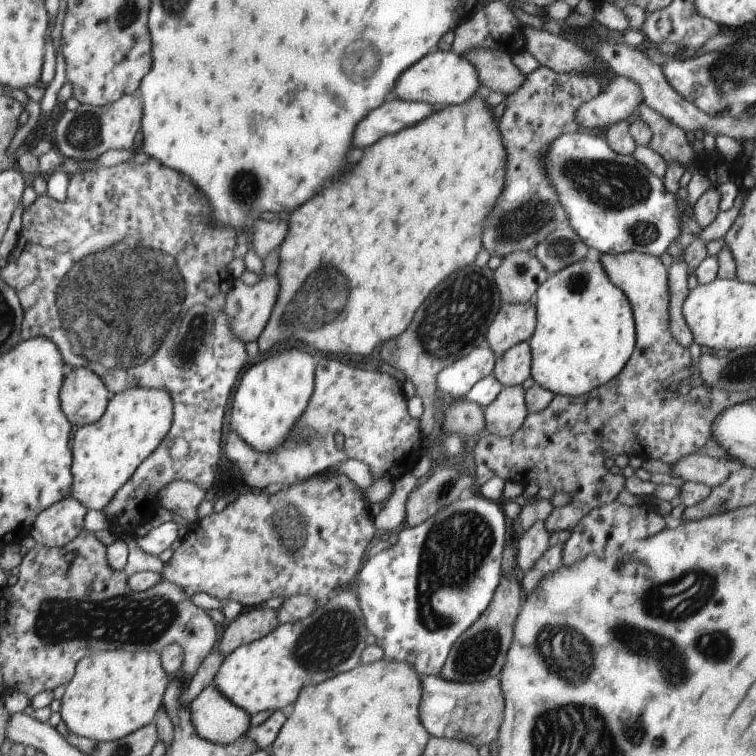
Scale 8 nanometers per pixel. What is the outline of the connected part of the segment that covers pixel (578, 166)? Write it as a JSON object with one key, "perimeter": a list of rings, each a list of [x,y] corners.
{"perimeter":[[[588,132],[561,134],[549,146],[543,157],[546,179],[550,179],[559,194],[562,209],[567,212],[568,226],[587,244],[588,248],[599,253],[620,254],[628,251],[638,251],[655,257],[660,257],[687,227],[683,226],[683,212],[680,210],[677,198],[668,191],[658,175],[652,174],[632,155],[619,155],[610,148],[605,137],[597,137]]]}

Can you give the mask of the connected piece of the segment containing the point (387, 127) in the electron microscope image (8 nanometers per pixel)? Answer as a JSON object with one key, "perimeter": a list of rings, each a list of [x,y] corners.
{"perimeter":[[[391,97],[358,122],[354,130],[354,146],[366,148],[388,134],[396,134],[404,128],[417,125],[434,115],[437,109],[438,107],[426,102],[408,102]]]}

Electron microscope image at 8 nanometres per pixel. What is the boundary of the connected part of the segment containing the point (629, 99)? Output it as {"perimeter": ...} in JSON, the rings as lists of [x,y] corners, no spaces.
{"perimeter":[[[614,75],[605,82],[600,94],[596,98],[589,100],[577,110],[576,118],[586,130],[593,129],[594,127],[606,130],[611,124],[630,118],[642,102],[643,92],[637,82],[624,75]]]}

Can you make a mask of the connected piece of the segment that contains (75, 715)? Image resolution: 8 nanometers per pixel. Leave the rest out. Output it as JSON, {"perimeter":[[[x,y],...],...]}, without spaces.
{"perimeter":[[[120,649],[97,652],[81,658],[80,664],[76,666],[73,680],[65,686],[59,710],[61,718],[69,730],[78,736],[85,736],[98,743],[117,741],[144,728],[146,724],[152,723],[156,712],[161,710],[162,696],[165,696],[164,690],[167,690],[166,684],[168,684],[168,676],[166,676],[160,652],[138,651],[131,653]]]}

